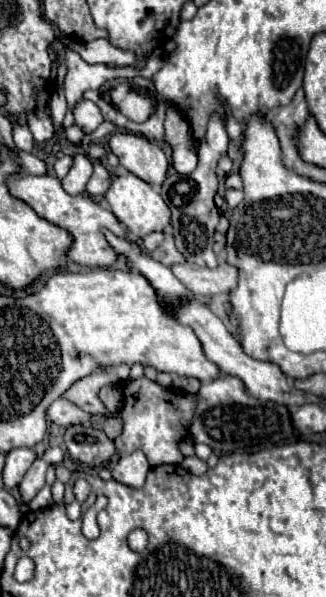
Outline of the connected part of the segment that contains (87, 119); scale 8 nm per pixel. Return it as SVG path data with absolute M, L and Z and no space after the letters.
M81 100L73 106L73 118L75 118L75 124L85 132L85 134L91 134L101 122L103 122L103 116L99 112L99 108L91 102L91 100Z

